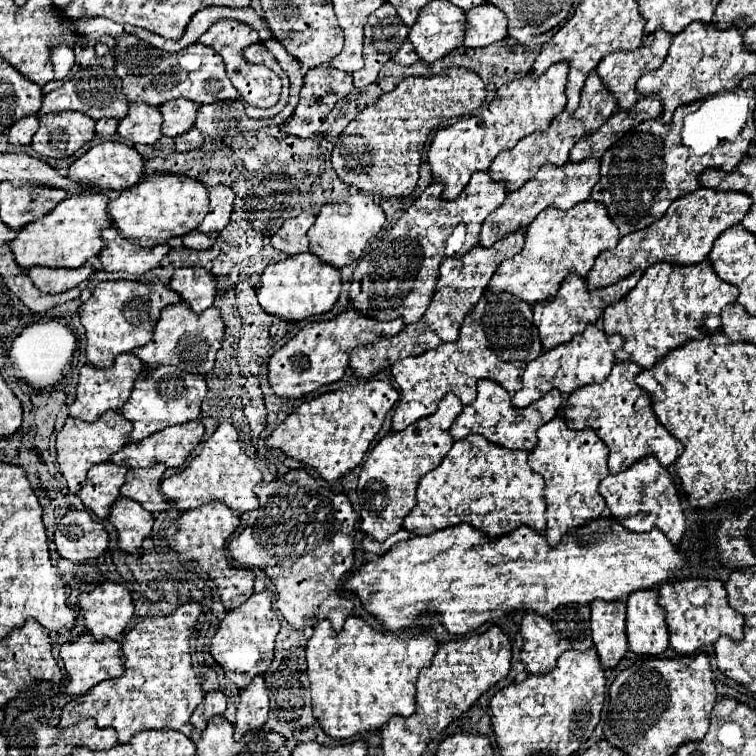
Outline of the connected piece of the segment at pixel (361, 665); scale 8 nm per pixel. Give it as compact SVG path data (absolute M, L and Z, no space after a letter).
M349 617L345 627L331 637L331 623L321 621L307 643L307 673L313 697L313 717L331 739L349 739L353 735L381 729L391 717L411 717L415 713L415 681L421 669L431 665L437 651L435 633L427 631L413 639L401 639L389 631L375 631L361 617Z

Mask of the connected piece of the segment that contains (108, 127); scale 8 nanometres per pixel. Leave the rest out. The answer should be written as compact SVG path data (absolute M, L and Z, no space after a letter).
M99 119L97 121L97 135L111 137L111 135L115 135L117 125L119 125L119 121L115 121L115 119Z

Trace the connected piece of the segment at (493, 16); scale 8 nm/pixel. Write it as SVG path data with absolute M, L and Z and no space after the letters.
M491 3L467 11L465 47L487 47L507 37L507 15Z

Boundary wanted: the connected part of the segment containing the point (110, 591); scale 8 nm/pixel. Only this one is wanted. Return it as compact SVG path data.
M113 581L101 583L91 593L81 593L79 595L79 607L83 609L85 627L95 639L119 639L123 635L123 631L127 629L133 613L135 613L133 599L131 599L129 591L123 585L113 583Z

